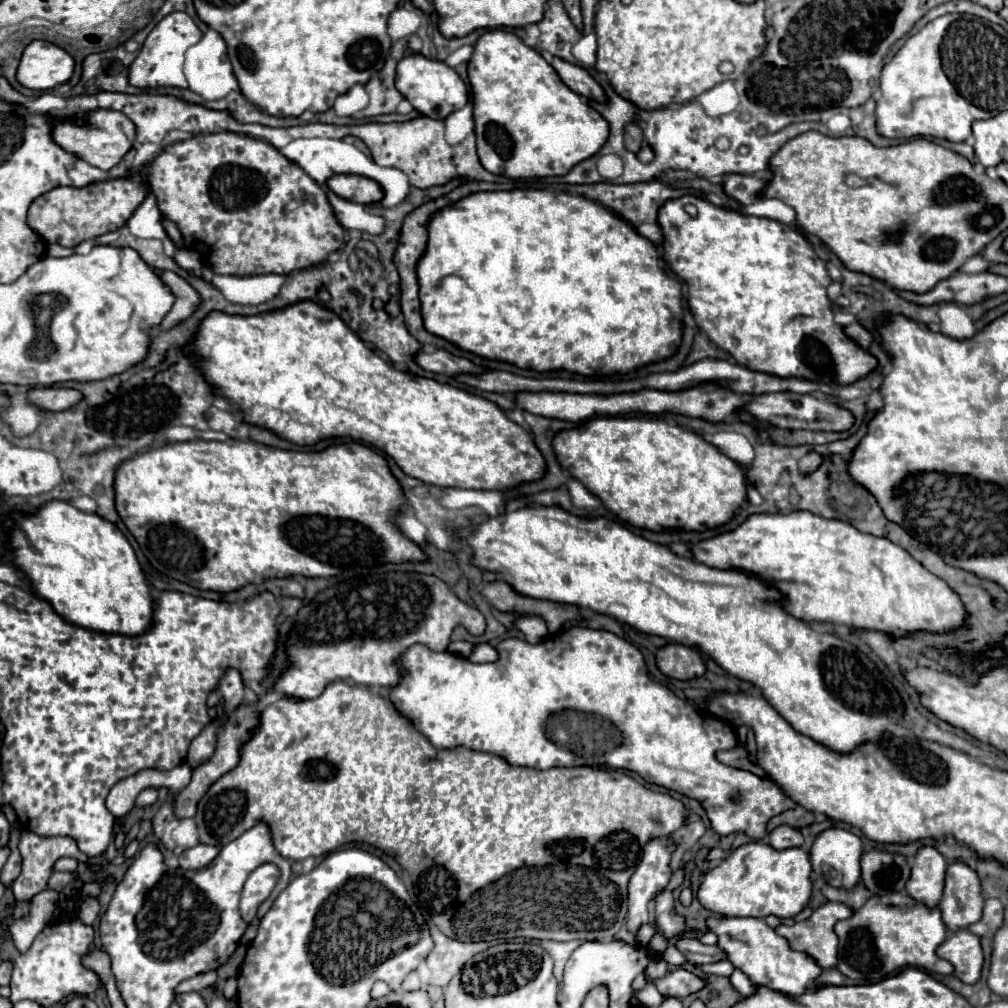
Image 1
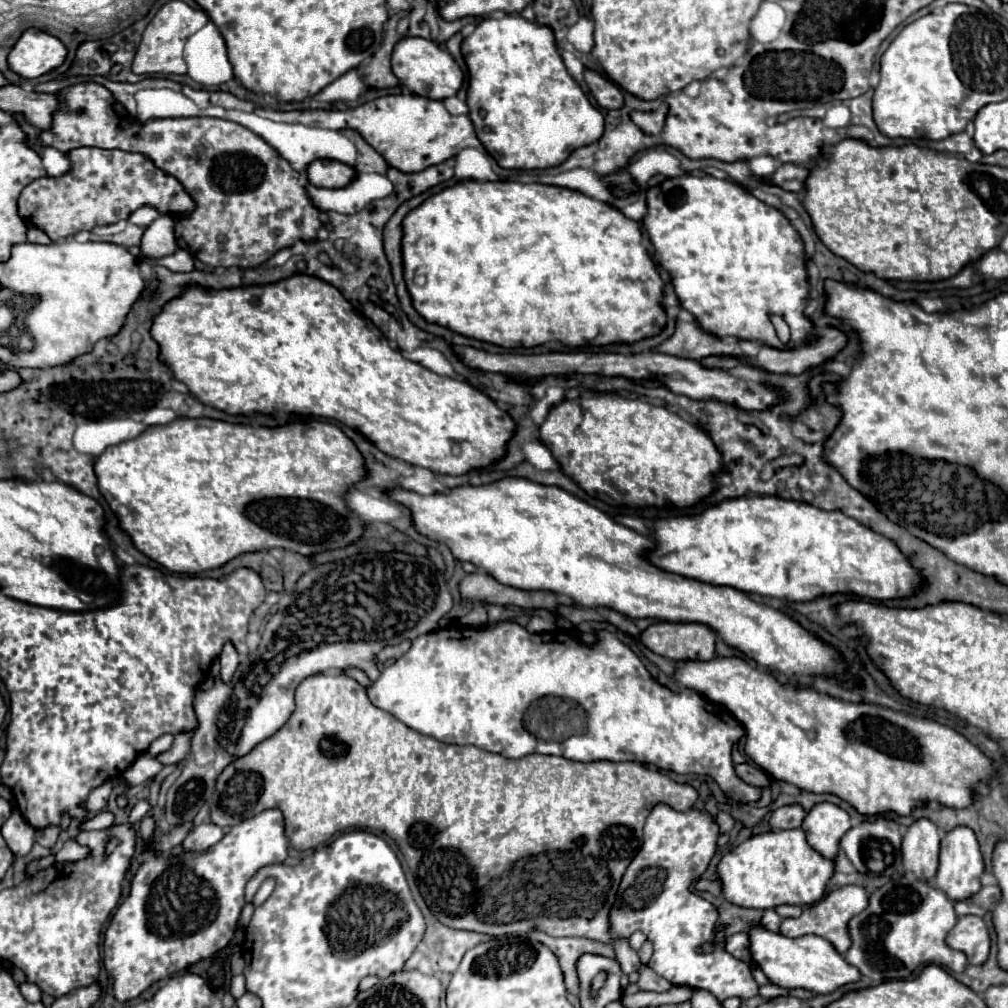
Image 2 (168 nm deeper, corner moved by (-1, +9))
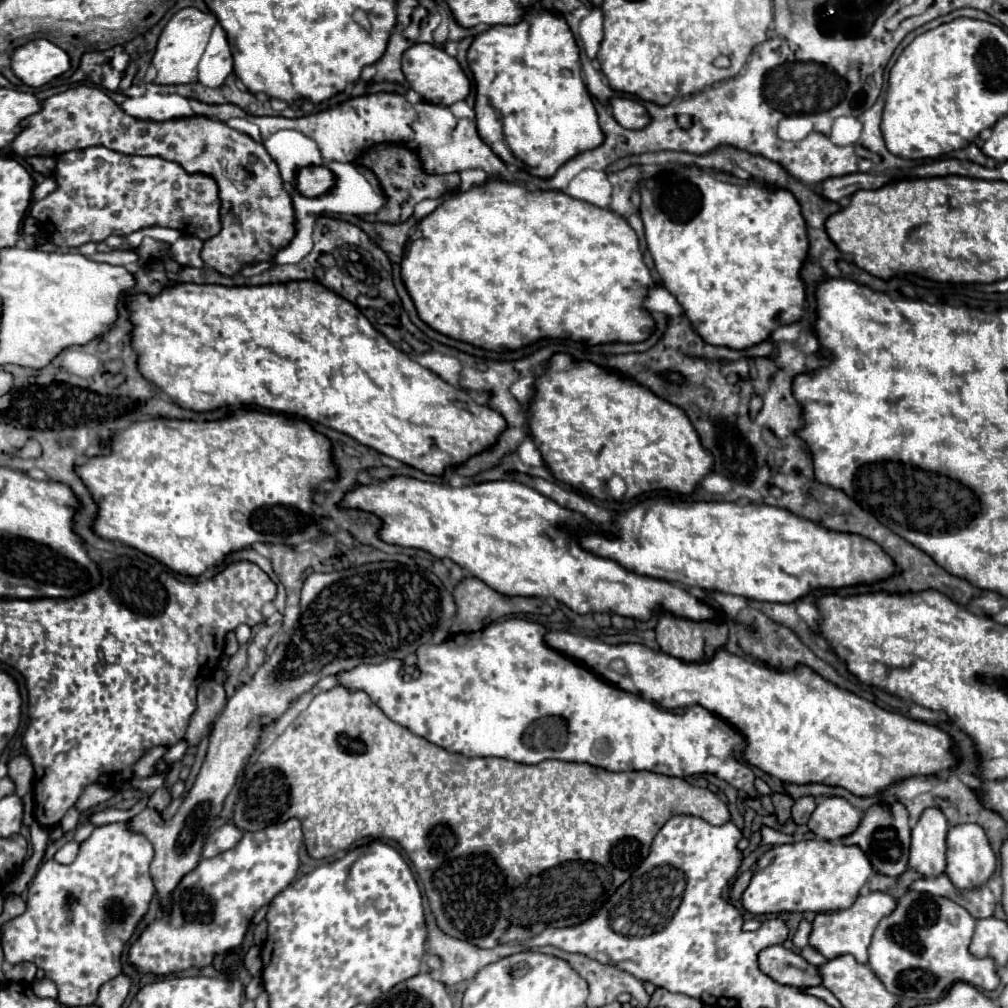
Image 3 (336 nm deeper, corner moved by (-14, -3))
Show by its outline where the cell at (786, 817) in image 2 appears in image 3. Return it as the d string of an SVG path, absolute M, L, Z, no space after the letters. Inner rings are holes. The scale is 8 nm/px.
M802 797L802 799L798 799L794 803L794 807L792 807L792 821L796 825L806 825L808 819L810 819L810 815L814 813L814 807L816 807L814 797Z

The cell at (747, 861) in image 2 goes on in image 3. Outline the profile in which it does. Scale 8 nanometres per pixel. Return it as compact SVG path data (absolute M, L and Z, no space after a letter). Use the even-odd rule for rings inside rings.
M800 841L790 845L774 845L758 857L754 875L742 893L742 905L752 915L768 913L826 913L850 907L858 891L868 881L872 867L858 847L826 841Z

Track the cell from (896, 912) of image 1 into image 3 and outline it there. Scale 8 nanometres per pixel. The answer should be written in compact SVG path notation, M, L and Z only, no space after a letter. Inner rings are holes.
M908 891L898 899L896 909L884 917L872 937L872 943L868 947L870 953L870 969L874 971L874 975L884 983L884 987L892 993L892 995L906 995L912 999L940 999L942 993L956 981L964 981L970 983L978 989L996 989L998 987L998 975L996 975L996 965L992 959L976 959L970 955L968 945L972 939L976 927L976 919L972 919L972 915L956 905L954 901L946 899L946 897L934 897L930 893L920 893L920 891Z

